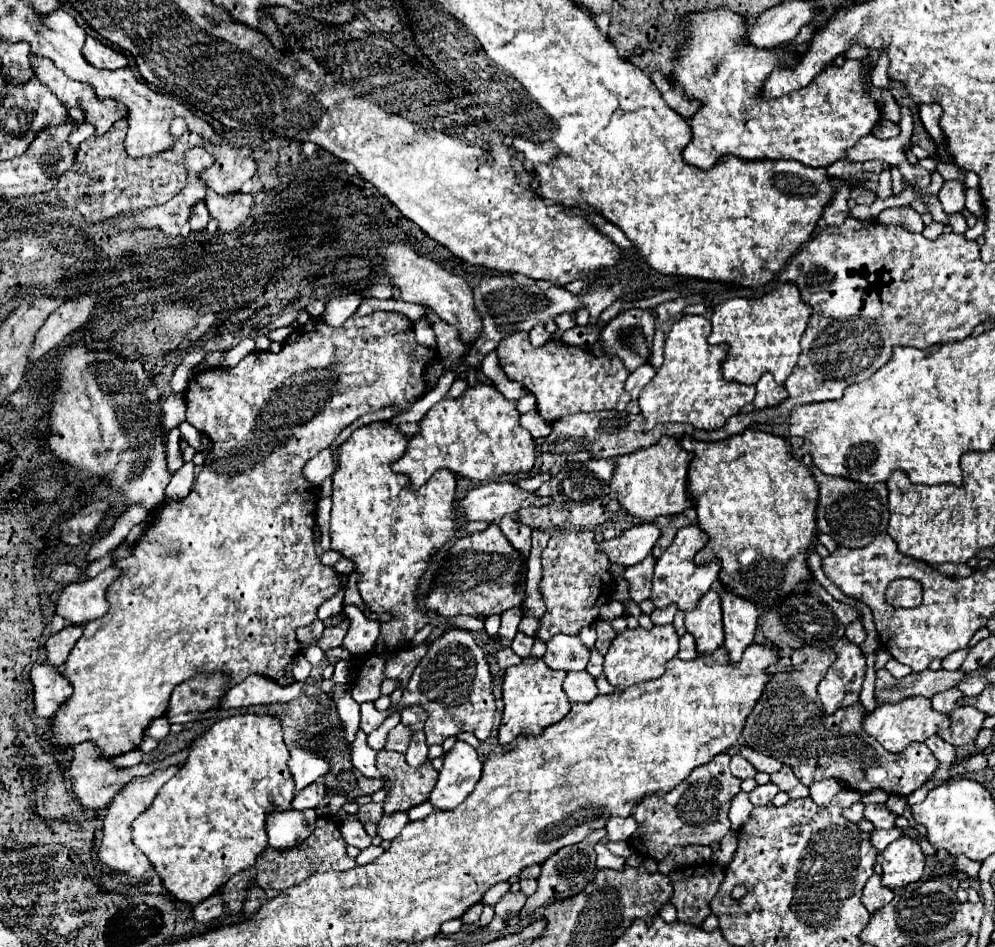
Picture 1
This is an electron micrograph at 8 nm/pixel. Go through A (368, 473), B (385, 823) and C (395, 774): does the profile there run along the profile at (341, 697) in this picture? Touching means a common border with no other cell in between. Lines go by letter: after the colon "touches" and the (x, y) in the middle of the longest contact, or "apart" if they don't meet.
A: touches (352, 696)
B: apart
C: apart

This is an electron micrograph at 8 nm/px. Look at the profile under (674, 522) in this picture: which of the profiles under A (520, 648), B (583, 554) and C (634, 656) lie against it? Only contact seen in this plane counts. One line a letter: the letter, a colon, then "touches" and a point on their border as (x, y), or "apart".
A: apart
B: apart
C: apart

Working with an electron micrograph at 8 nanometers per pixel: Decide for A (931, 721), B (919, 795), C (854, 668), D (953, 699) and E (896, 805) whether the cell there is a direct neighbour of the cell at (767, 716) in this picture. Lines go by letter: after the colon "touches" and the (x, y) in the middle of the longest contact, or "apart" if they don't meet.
A: touches (883, 745)
B: touches (918, 788)
C: touches (822, 679)
D: apart
E: touches (898, 795)

